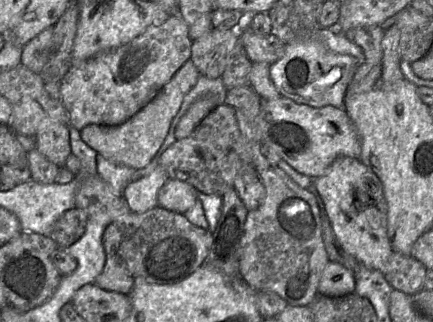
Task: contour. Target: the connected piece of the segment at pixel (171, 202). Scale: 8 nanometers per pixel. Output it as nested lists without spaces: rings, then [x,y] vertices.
[[[169,178],[158,193],[158,204],[161,207],[182,215],[194,206],[196,199],[197,189],[175,178]]]

